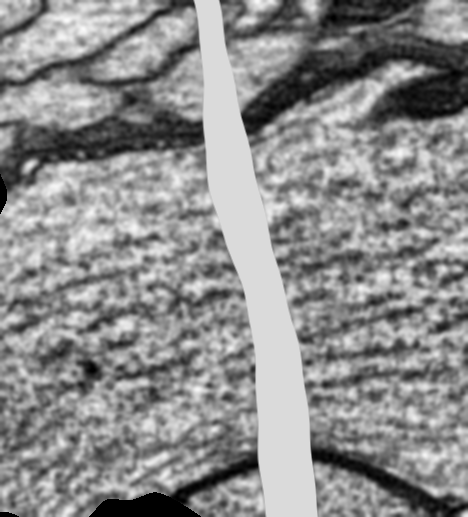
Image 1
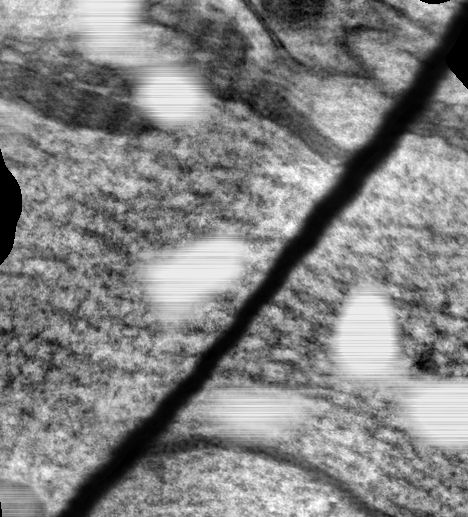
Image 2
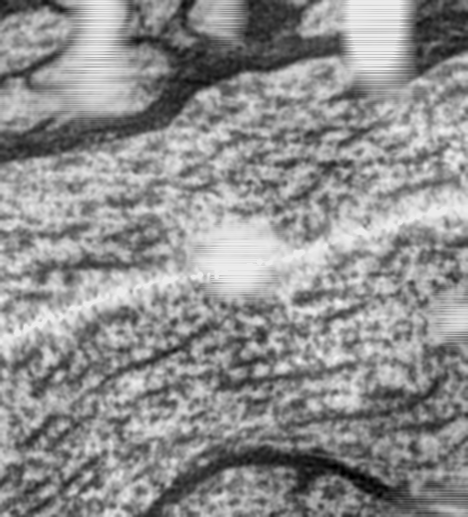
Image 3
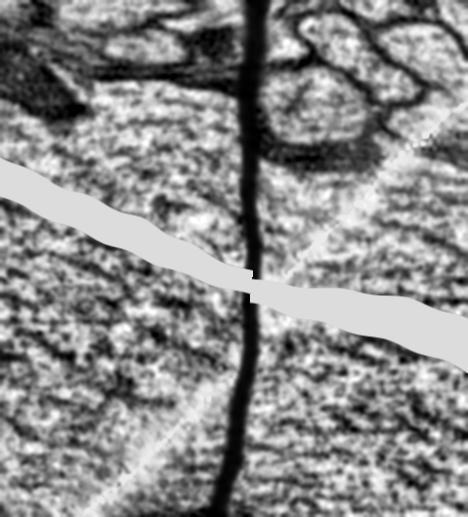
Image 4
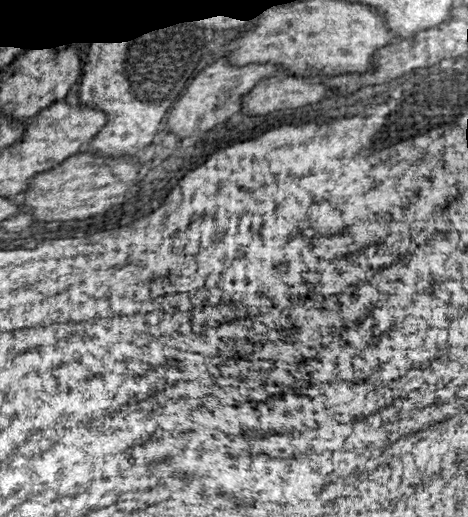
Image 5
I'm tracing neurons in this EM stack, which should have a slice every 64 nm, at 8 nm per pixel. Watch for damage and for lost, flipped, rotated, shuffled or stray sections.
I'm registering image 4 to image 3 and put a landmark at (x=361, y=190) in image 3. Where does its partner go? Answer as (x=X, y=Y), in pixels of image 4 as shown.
(x=77, y=253)

